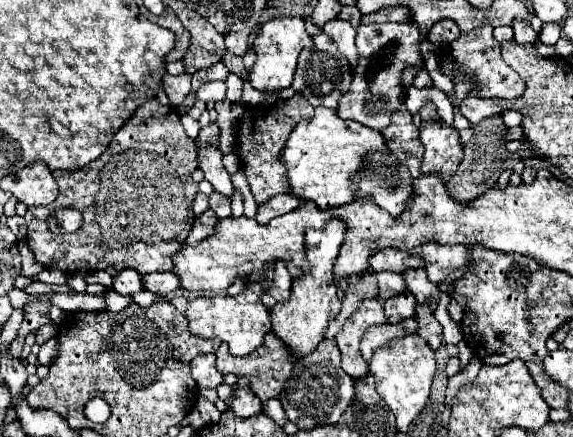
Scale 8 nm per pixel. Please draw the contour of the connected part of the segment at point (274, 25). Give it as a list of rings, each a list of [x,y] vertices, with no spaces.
[[[272,18],[268,20],[256,40],[254,40],[254,50],[256,50],[256,62],[252,66],[252,74],[250,74],[250,84],[256,90],[268,90],[268,92],[276,92],[282,88],[288,88],[292,84],[292,76],[294,76],[294,68],[296,68],[296,58],[300,54],[302,48],[310,48],[314,42],[308,36],[306,28],[304,28],[304,18]]]

